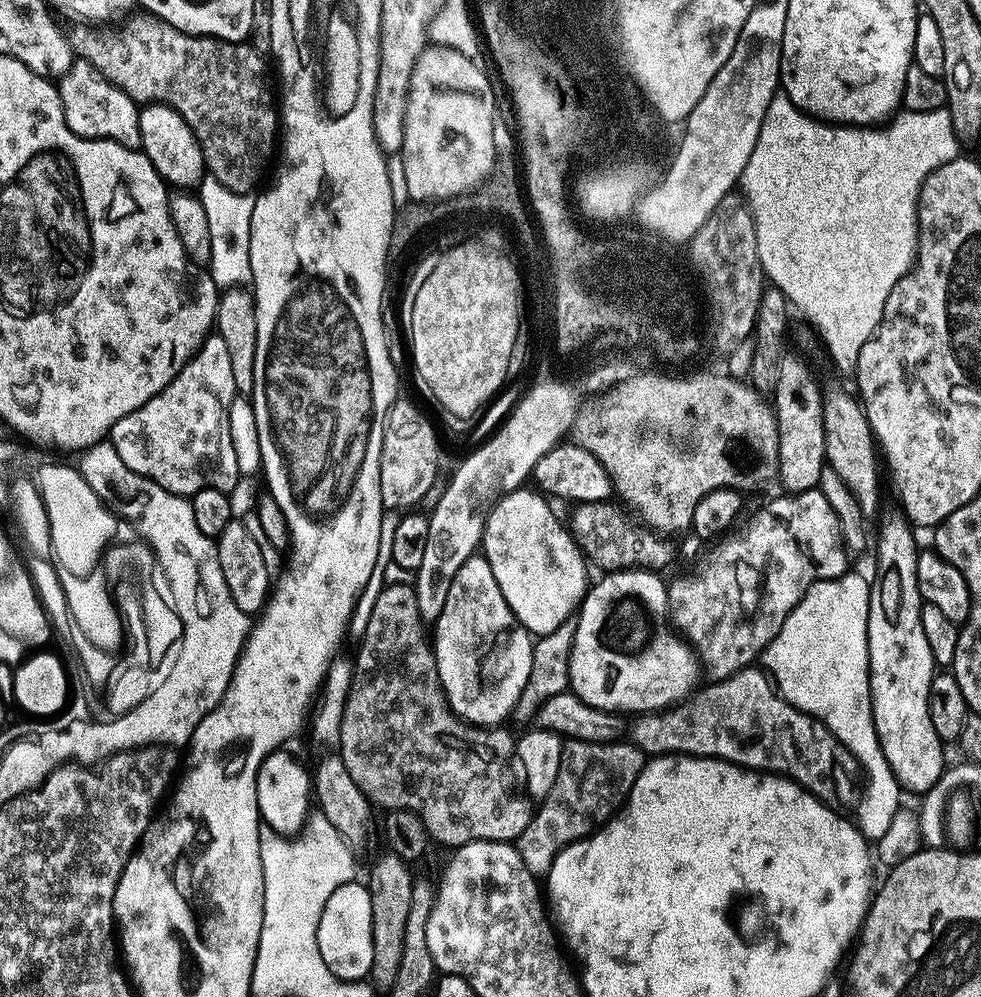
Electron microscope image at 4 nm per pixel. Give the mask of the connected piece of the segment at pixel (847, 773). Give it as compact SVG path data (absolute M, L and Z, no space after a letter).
M749 666L724 680L708 682L704 689L693 691L692 695L659 711L645 712L636 725L631 725L630 736L637 748L649 757L683 754L685 756L716 756L761 772L786 776L799 787L805 788L829 806L860 803L862 791L862 769L859 762L834 738L832 731L821 720L815 720L805 712L789 704L774 687L773 681L759 667Z

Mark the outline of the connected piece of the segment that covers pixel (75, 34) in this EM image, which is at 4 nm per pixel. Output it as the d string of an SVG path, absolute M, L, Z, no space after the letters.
M141 11L139 15L130 17L121 28L100 28L97 32L74 29L70 32L73 53L90 62L100 76L118 86L137 106L165 104L182 114L202 150L207 175L222 182L226 190L251 193L272 156L272 147L278 144L278 104L275 99L272 101L265 57L251 43L235 44L214 36L195 36L170 26L170 22L151 12Z

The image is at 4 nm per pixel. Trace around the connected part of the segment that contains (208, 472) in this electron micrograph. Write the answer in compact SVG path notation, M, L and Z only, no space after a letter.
M209 335L186 367L161 392L154 394L150 402L138 406L138 410L126 414L126 418L112 427L110 442L114 450L118 450L118 458L122 458L122 462L126 462L134 474L150 478L162 486L162 490L172 492L175 496L190 498L203 488L235 493L236 483L242 480L242 474L238 470L238 458L234 458L228 415L232 400L237 394L234 369L230 367L226 342L222 342L220 336Z

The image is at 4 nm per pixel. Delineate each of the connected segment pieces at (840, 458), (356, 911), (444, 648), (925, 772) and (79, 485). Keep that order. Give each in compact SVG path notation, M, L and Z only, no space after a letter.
M844 388L823 389L824 393L824 454L827 465L835 470L840 478L846 482L865 517L872 518L877 515L876 507L880 504L880 472L876 469L876 456L878 458L878 444L872 434L872 427L864 413L864 406L855 395L852 396Z
M353 882L338 886L326 902L316 935L322 962L340 980L363 981L371 973L374 962L374 942L370 922L370 894L363 883Z
M485 555L471 556L459 567L458 573L448 584L446 603L432 631L440 685L452 711L477 727L501 725L503 719L515 711L518 696L530 676L534 640L531 631L518 622L508 600L504 598Z
M903 511L888 512L884 517L881 515L880 533L876 536L876 580L871 585L868 593L868 677L870 678L870 694L872 695L872 717L874 718L874 726L878 734L878 742L882 746L882 754L886 754L886 762L890 762L890 770L894 770L894 774L898 778L901 789L912 792L920 792L926 794L938 783L940 777L946 771L946 763L944 764L944 748L945 741L938 738L938 730L934 730L934 722L930 722L930 686L932 685L932 677L937 671L938 665L932 651L930 650L930 642L926 642L926 630L922 630L922 614L920 609L922 601L920 599L920 591L918 590L918 578L916 577L916 558L918 555L918 547L916 548L916 536L913 525L910 523Z
M68 458L56 463L56 517L50 521L52 548L50 558L62 558L70 574L84 574L94 564L100 548L114 548L122 538L122 530L130 526L129 517L109 503L92 488L91 480L74 466L68 466Z

